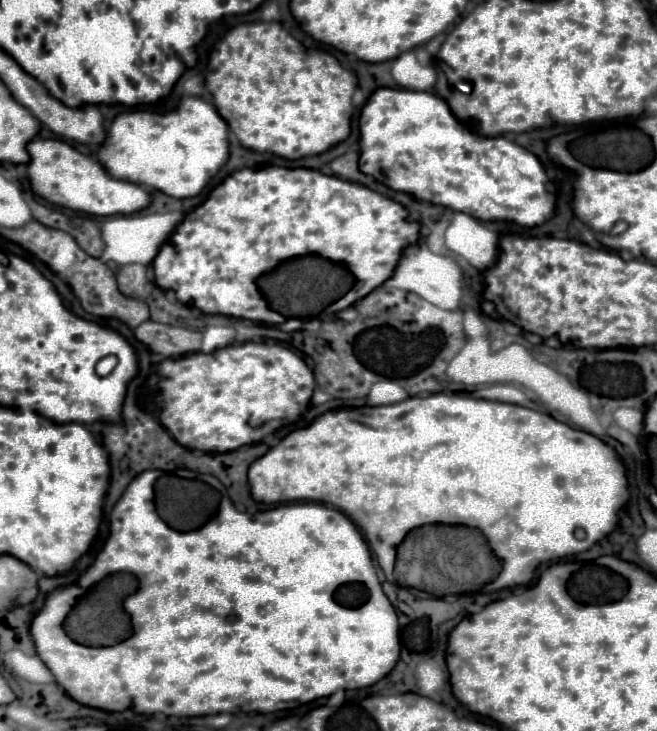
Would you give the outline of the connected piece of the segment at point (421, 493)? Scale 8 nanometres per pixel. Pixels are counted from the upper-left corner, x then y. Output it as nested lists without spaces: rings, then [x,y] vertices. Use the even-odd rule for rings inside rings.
[[[433,394],[427,398],[407,398],[401,404],[391,404],[391,406],[361,406],[361,408],[337,408],[337,410],[329,410],[325,414],[321,414],[319,418],[315,418],[309,426],[305,428],[297,428],[293,432],[289,432],[275,448],[271,448],[265,456],[257,458],[251,468],[249,468],[249,486],[253,486],[253,500],[263,502],[263,504],[279,504],[279,502],[293,502],[293,500],[313,500],[313,502],[323,502],[323,504],[331,504],[335,508],[339,508],[341,512],[345,512],[349,518],[353,518],[353,522],[363,530],[363,534],[367,536],[369,546],[373,548],[373,554],[377,554],[377,562],[383,568],[388,581],[394,579],[393,569],[395,565],[396,552],[393,544],[399,544],[401,538],[407,535],[407,532],[414,528],[421,527],[423,524],[453,524],[471,526],[471,528],[479,528],[485,538],[489,540],[489,546],[493,550],[493,554],[503,560],[503,568],[499,572],[499,576],[495,580],[483,588],[485,593],[497,592],[503,588],[513,588],[513,586],[521,586],[521,584],[529,584],[533,578],[533,570],[541,564],[541,562],[549,562],[549,560],[559,560],[563,556],[571,556],[583,550],[589,550],[597,540],[601,540],[603,536],[607,536],[615,524],[617,524],[617,514],[619,510],[625,506],[629,492],[627,492],[627,478],[623,472],[623,466],[617,462],[613,448],[609,448],[605,442],[601,442],[599,438],[581,432],[581,430],[573,430],[563,422],[557,422],[555,418],[551,418],[549,414],[531,410],[531,408],[523,408],[523,406],[515,406],[515,404],[505,404],[505,402],[491,402],[491,400],[479,400],[479,398],[471,398],[471,395],[465,394]],[[557,486],[565,486],[569,498],[557,498]],[[581,528],[585,532],[585,538],[575,538],[575,530]]]

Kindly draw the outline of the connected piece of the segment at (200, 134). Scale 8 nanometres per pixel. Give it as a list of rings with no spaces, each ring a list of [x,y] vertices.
[[[183,96],[179,106],[169,112],[151,112],[151,110],[133,110],[121,112],[107,126],[107,138],[97,150],[97,158],[101,166],[105,166],[107,174],[119,180],[127,180],[139,186],[147,186],[159,192],[165,192],[173,198],[191,198],[197,196],[205,184],[221,170],[229,154],[227,144],[227,124],[215,110],[211,100],[197,96]]]

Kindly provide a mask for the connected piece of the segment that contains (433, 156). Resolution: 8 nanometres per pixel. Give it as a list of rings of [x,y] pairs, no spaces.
[[[377,88],[361,110],[359,132],[359,170],[393,190],[413,194],[419,200],[441,204],[455,212],[465,212],[483,222],[511,220],[531,228],[543,224],[555,212],[557,186],[547,178],[537,156],[503,136],[485,138],[477,134],[455,118],[443,98],[431,92]]]

